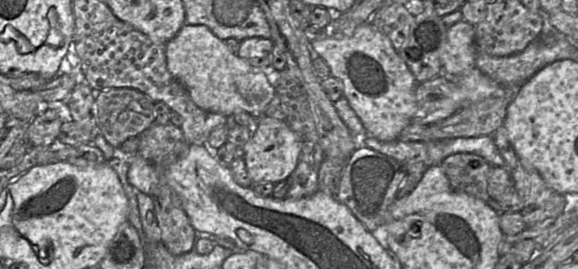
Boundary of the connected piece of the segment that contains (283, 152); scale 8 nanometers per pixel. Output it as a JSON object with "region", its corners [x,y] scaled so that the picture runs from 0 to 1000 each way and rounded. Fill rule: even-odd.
{"region":[[[445,435],[448,465],[422,550],[422,599],[438,684],[472,680],[495,669],[512,628],[521,587],[521,535],[495,450],[471,435]]]}

